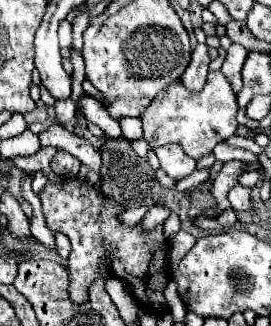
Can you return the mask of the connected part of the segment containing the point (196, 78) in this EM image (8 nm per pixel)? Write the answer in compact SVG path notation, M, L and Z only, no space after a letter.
M197 44L197 48L191 54L191 62L181 78L183 86L191 92L199 92L203 90L205 82L207 82L207 68L209 68L209 54L207 54L207 46L205 44Z

